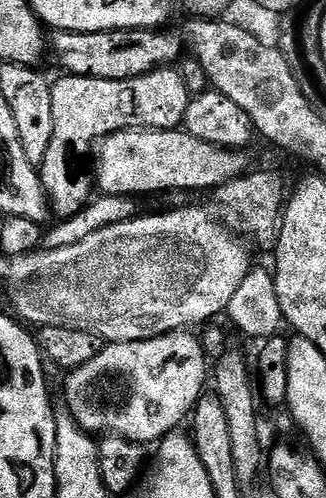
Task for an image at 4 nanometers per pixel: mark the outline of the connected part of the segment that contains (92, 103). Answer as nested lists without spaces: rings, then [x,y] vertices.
[[[159,69],[131,79],[93,79],[90,75],[63,74],[62,79],[53,80],[50,92],[52,93],[54,128],[52,129],[52,141],[40,164],[40,174],[43,189],[46,191],[55,216],[74,215],[81,207],[85,207],[90,202],[92,198],[91,176],[89,174],[81,175],[74,168],[74,158],[84,154],[86,150],[89,152],[103,136],[117,131],[125,131],[127,127],[151,127],[152,129],[173,131],[183,126],[192,93],[186,89],[186,83],[182,80],[181,73],[174,70],[178,69]]]

